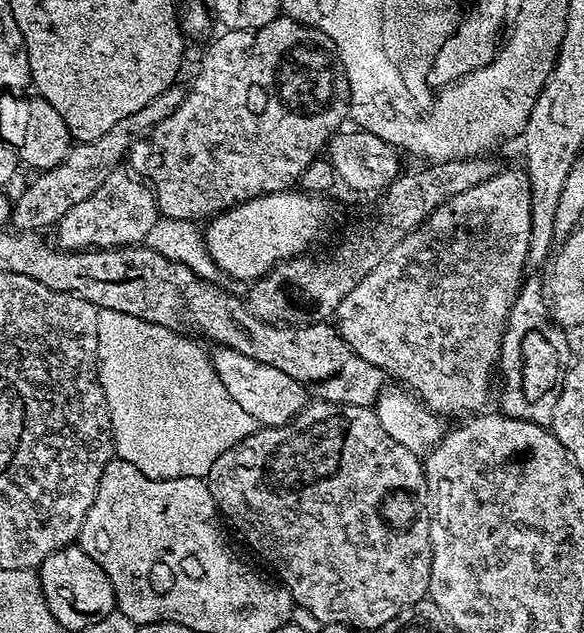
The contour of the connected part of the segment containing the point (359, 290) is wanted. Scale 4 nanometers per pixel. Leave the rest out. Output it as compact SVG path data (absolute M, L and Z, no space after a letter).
M500 169L497 176L485 180L485 184L477 184L477 188L469 188L469 192L461 192L461 196L453 196L445 204L433 211L422 224L413 232L409 232L402 238L392 250L353 287L341 300L341 304L335 309L334 321L343 339L361 356L361 360L369 360L369 364L377 364L384 375L400 378L404 387L410 388L421 399L424 406L440 416L447 414L470 415L472 412L479 412L484 409L487 397L492 397L491 374L496 373L499 361L499 349L503 343L503 334L507 331L507 317L509 316L515 296L525 281L523 270L528 269L527 257L529 256L529 236L531 235L531 181L526 169L507 170Z

